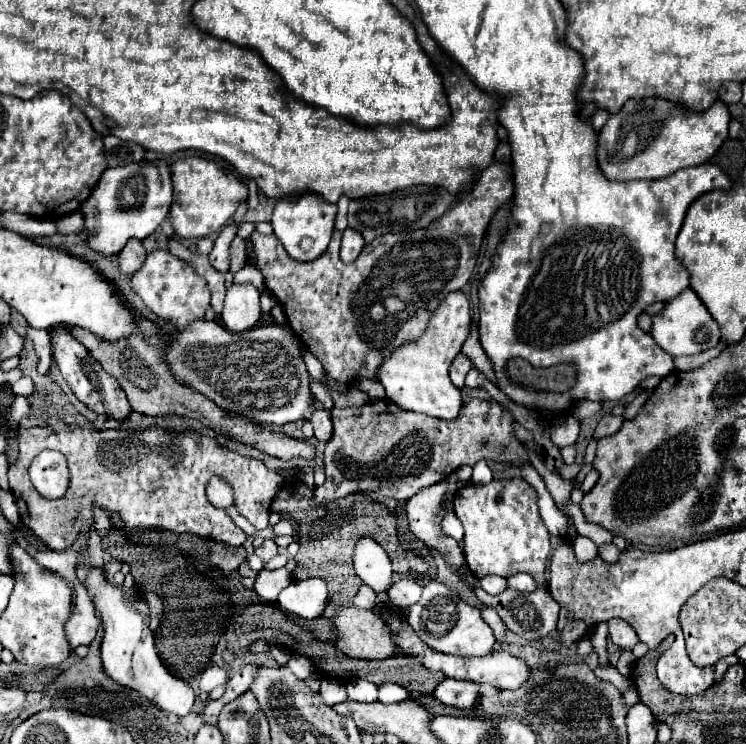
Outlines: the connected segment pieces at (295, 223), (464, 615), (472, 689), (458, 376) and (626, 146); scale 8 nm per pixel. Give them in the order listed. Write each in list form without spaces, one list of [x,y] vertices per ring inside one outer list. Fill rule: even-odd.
[[[304,194],[300,196],[300,200],[278,200],[272,216],[272,226],[274,234],[284,244],[290,258],[298,262],[312,262],[326,250],[330,236],[334,232],[334,218],[336,204],[326,204],[316,194]]]
[[[430,580],[424,586],[420,602],[416,602],[406,610],[406,622],[412,626],[412,630],[418,634],[422,642],[426,642],[432,650],[444,654],[484,656],[492,652],[492,646],[496,642],[492,628],[484,622],[480,610],[458,598],[450,600],[450,588],[446,588],[442,582],[436,580]]]
[[[446,678],[436,686],[432,696],[452,708],[472,708],[478,698],[478,684]]]
[[[458,354],[454,358],[454,362],[450,366],[450,380],[454,382],[456,388],[460,388],[460,390],[464,388],[464,378],[466,378],[470,368],[472,368],[472,364],[470,364],[470,360],[464,354]]]
[[[662,98],[630,100],[622,112],[608,118],[598,134],[596,160],[606,180],[658,180],[682,168],[704,164],[726,140],[730,114],[722,102],[714,102],[710,110],[686,112],[674,102]]]

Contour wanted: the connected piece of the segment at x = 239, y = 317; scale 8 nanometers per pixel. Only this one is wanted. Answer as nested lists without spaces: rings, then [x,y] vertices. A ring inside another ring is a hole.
[[[232,284],[226,292],[226,304],[222,312],[222,322],[232,332],[244,332],[258,324],[260,312],[260,292],[252,284]]]

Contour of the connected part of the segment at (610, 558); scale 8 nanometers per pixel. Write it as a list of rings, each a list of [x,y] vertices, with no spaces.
[[[608,542],[608,544],[598,546],[598,554],[600,554],[602,558],[606,558],[606,562],[616,562],[616,558],[620,556],[620,550],[618,550],[612,542]]]

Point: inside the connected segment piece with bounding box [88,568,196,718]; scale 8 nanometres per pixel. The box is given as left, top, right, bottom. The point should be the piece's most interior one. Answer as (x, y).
(128, 655)

